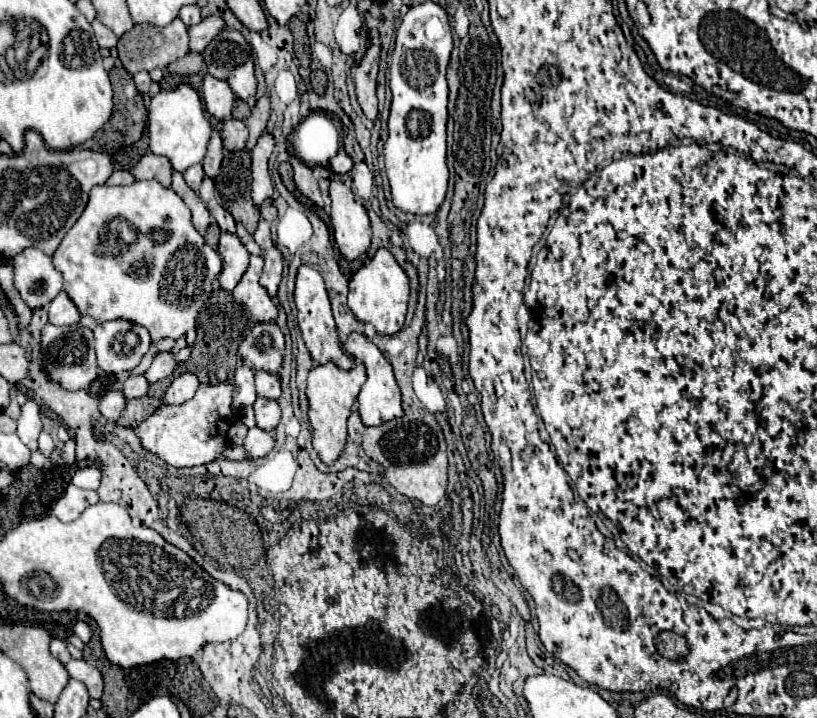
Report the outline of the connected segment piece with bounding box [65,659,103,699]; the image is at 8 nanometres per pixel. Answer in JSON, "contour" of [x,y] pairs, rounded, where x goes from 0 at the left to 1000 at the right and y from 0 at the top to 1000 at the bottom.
{"contour":[[[87,918],[80,929],[82,929],[87,943],[92,943],[92,946],[97,946],[97,948],[102,948],[106,954],[109,968],[114,974],[124,974],[124,968],[126,968],[126,943],[124,943],[124,937],[121,937],[121,932],[116,926],[111,926],[111,923],[102,921],[102,918],[97,918],[97,921]]]}

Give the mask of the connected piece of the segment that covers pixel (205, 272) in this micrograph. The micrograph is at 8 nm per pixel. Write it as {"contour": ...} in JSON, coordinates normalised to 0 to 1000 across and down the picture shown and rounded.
{"contour":[[[165,252],[146,260],[116,258],[111,263],[106,288],[65,352],[65,369],[77,380],[77,403],[99,439],[111,439],[119,450],[155,444],[182,458],[185,472],[219,472],[236,458],[244,430],[258,411],[261,389],[271,377],[271,355],[236,316],[234,291],[224,286],[224,277],[209,260],[200,260],[195,252]]]}

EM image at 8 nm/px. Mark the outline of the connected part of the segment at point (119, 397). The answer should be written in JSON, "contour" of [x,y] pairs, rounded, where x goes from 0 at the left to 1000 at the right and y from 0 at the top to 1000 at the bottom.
{"contour":[[[141,542],[141,545],[133,545],[124,561],[121,561],[121,572],[129,584],[133,586],[143,586],[153,570],[153,553],[151,553],[151,545],[148,542]]]}

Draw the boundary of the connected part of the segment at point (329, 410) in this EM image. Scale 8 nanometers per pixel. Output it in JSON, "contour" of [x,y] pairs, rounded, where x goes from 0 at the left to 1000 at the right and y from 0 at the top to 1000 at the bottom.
{"contour":[[[410,506],[388,508],[381,514],[376,528],[376,556],[378,556],[378,589],[383,595],[383,623],[390,631],[398,648],[408,648],[417,628],[422,625],[425,614],[425,584],[430,578],[430,567],[437,558],[439,542],[449,528],[449,517],[444,506],[437,506],[432,514],[420,517]]]}

